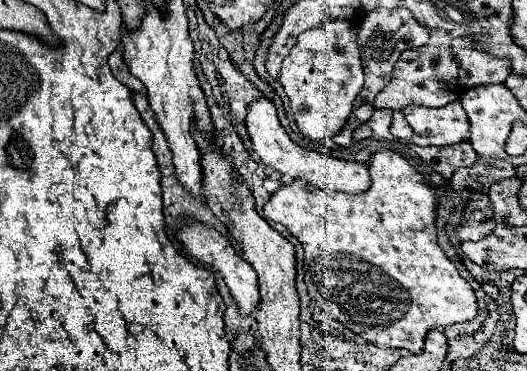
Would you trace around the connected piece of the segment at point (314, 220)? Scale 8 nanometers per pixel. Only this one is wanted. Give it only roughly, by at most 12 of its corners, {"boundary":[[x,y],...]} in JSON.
{"boundary":[[377,151],[363,195],[295,179],[263,213],[309,297],[379,349],[477,317],[437,197]]}

